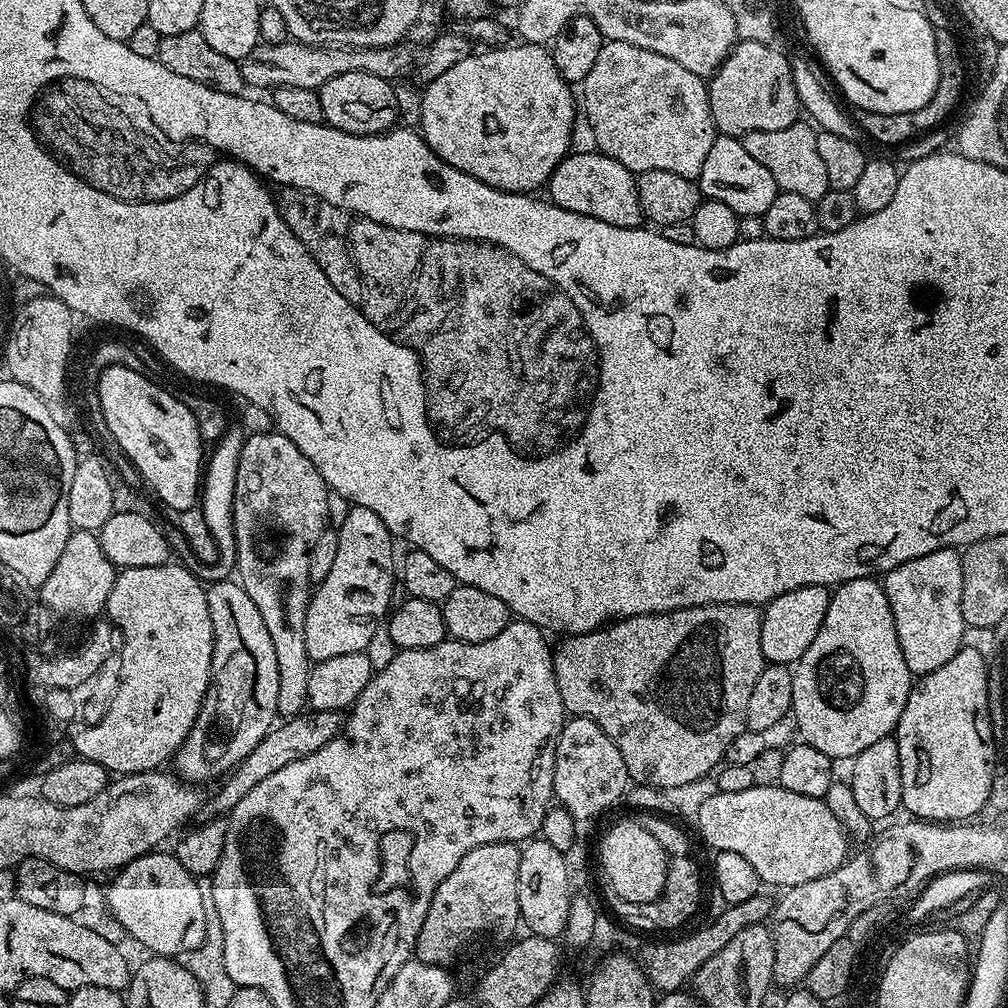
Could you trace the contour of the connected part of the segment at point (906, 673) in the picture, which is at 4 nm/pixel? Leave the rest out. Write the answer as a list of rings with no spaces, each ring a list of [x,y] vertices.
[[[854,578],[832,592],[822,627],[810,642],[810,650],[796,661],[792,681],[791,715],[800,727],[799,739],[822,750],[833,762],[851,761],[866,746],[895,733],[914,674],[906,666],[890,602],[879,579]]]

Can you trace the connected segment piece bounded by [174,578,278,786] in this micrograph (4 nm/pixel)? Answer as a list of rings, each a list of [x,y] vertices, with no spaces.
[[[232,578],[211,581],[207,585],[206,591],[210,606],[210,622],[212,623],[212,677],[208,683],[202,706],[198,710],[198,718],[194,718],[194,726],[190,730],[190,734],[186,734],[186,742],[182,742],[182,746],[176,751],[174,757],[175,775],[192,786],[201,786],[200,784],[206,783],[207,780],[217,779],[216,781],[219,781],[226,777],[236,765],[244,761],[246,754],[250,754],[250,750],[254,750],[254,746],[258,746],[258,742],[262,742],[262,738],[266,738],[266,734],[272,731],[278,720],[276,711],[278,706],[278,658],[274,658],[274,645],[270,642],[270,634],[266,630],[265,624],[262,623],[262,614],[258,614],[258,606],[254,606],[254,602],[250,602],[250,594],[246,594],[244,587]]]

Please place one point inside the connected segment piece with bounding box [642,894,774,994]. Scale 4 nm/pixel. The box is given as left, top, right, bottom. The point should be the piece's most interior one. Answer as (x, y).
(669, 966)

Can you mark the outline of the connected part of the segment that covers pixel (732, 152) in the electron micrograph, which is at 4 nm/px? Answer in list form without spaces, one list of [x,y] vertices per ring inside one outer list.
[[[717,135],[714,146],[710,146],[706,154],[706,163],[702,165],[698,183],[701,197],[730,206],[730,210],[734,210],[739,217],[763,217],[764,211],[768,209],[770,202],[774,202],[778,191],[770,170],[766,170],[766,166],[761,166],[746,151],[743,139],[735,136]]]

